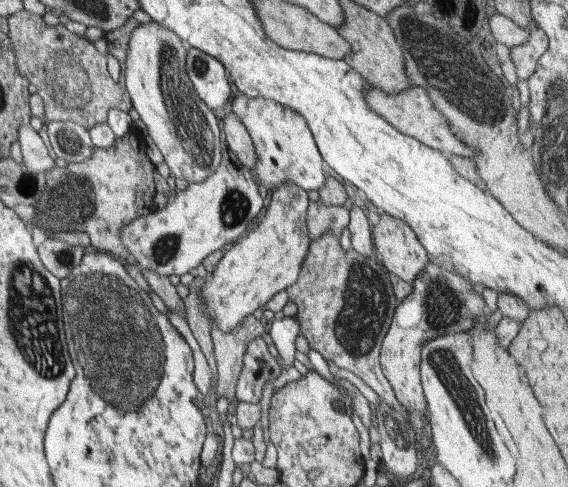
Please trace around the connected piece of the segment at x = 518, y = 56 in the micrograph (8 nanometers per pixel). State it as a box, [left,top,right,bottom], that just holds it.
[510,22,548,81]

